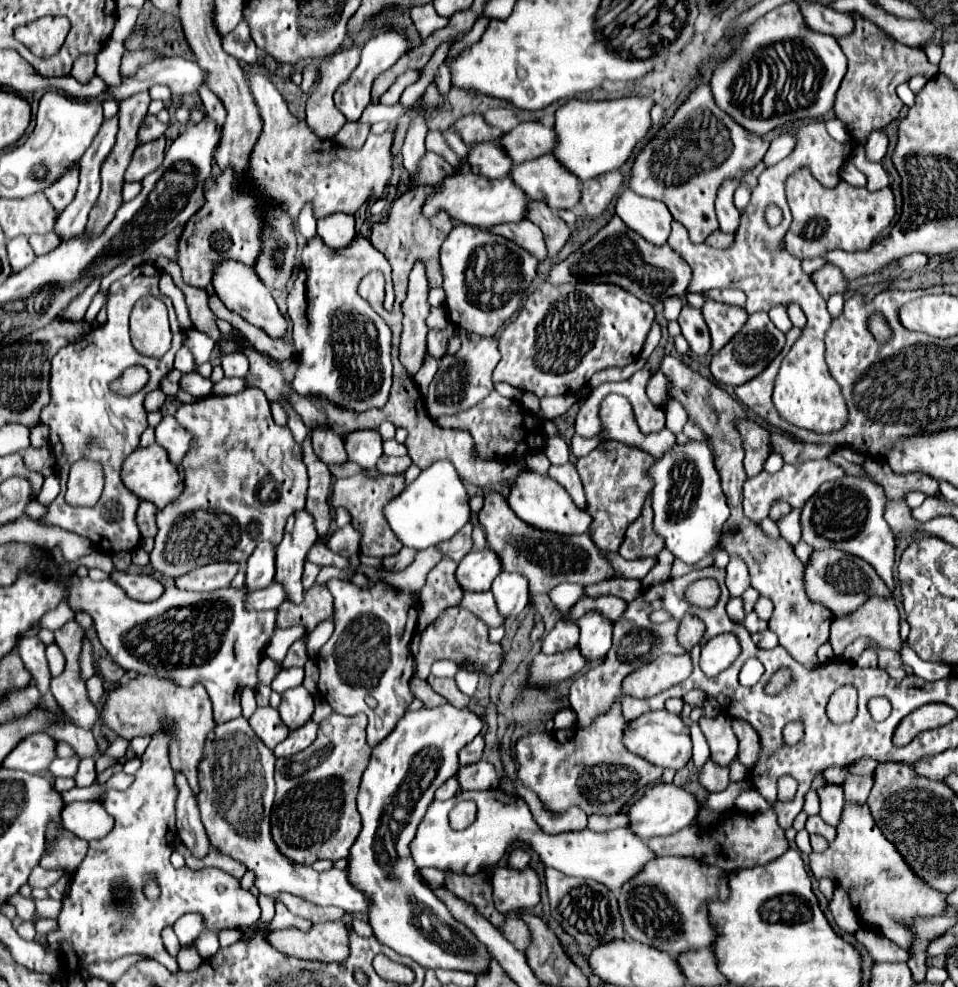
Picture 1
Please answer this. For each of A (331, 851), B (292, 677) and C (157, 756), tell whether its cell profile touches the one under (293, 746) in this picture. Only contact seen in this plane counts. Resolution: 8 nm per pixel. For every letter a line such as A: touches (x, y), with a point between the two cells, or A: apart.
A: touches (304, 749)
B: apart
C: apart

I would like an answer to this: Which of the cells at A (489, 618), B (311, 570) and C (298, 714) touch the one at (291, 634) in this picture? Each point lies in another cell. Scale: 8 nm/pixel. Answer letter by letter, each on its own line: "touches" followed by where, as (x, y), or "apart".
A: apart
B: apart
C: apart

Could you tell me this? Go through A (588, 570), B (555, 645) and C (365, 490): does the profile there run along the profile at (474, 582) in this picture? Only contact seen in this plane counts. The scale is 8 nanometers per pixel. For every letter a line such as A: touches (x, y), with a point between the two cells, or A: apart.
A: touches (498, 557)
B: apart
C: apart

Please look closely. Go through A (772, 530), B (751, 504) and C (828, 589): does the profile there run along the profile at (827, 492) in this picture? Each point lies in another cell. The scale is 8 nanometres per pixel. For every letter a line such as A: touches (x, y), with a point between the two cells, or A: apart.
A: apart
B: touches (820, 486)
C: touches (860, 558)

